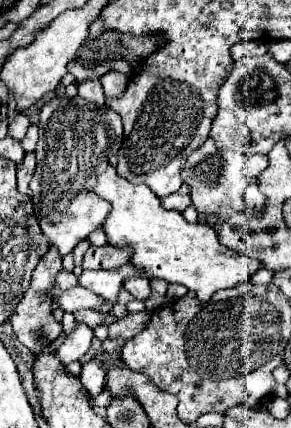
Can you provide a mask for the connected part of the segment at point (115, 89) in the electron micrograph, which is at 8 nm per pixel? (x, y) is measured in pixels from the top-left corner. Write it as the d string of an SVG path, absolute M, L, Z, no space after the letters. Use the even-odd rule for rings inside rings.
M110 70L110 72L106 72L106 74L100 78L100 82L102 82L104 92L106 92L108 96L120 96L120 94L126 90L128 76L122 74L122 72Z

